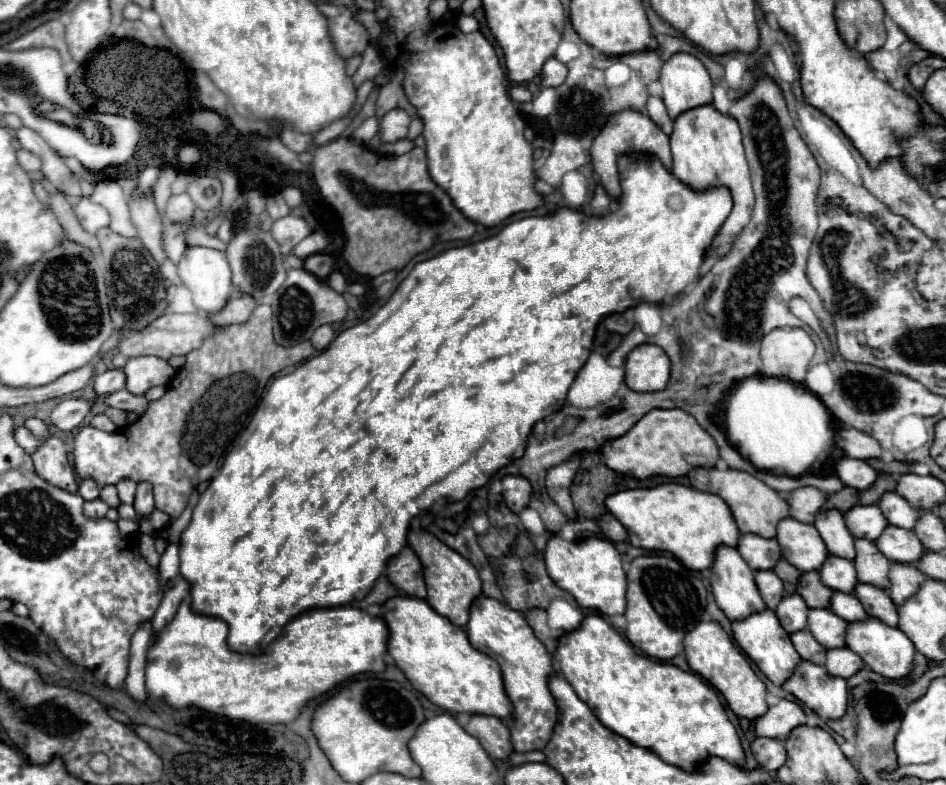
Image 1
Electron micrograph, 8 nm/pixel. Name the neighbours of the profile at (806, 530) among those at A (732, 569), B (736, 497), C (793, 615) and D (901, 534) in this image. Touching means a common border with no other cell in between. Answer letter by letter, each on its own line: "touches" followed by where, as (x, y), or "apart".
A: apart
B: touches (778, 524)
C: apart
D: apart

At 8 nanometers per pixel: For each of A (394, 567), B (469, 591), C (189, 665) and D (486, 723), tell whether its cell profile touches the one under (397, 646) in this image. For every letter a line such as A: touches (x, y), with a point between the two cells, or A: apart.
A: touches (412, 596)
B: touches (442, 615)
C: touches (388, 632)
D: touches (487, 715)

